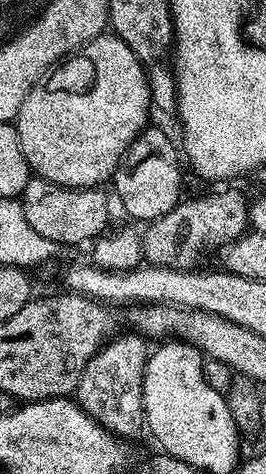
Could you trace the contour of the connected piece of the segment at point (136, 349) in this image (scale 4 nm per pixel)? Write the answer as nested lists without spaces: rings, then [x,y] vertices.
[[[122,331],[110,338],[84,367],[78,380],[78,406],[92,420],[109,429],[116,437],[131,439],[144,429],[142,379],[148,356],[147,338],[133,331]]]

